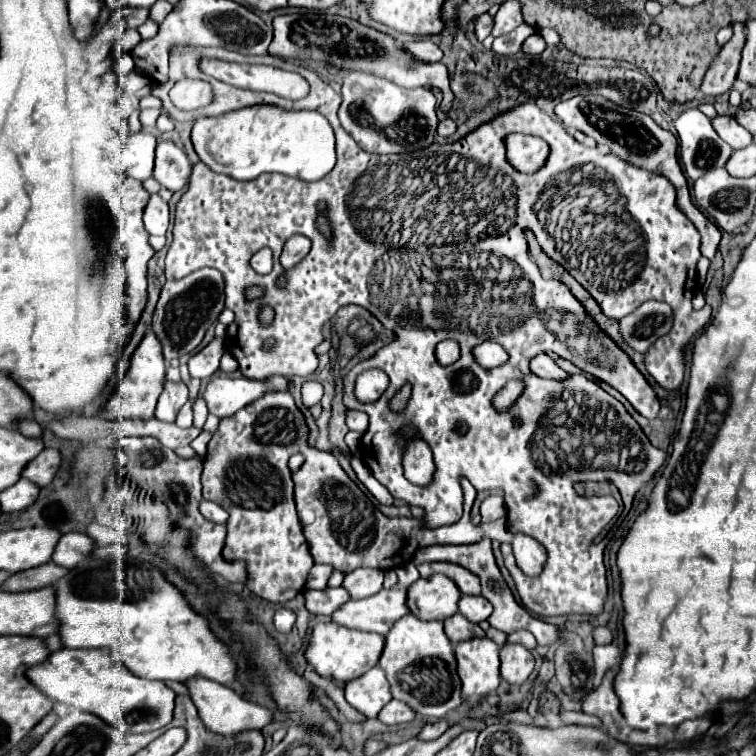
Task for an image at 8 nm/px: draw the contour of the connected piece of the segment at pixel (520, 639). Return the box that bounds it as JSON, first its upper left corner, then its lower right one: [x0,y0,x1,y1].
[506,631,538,651]

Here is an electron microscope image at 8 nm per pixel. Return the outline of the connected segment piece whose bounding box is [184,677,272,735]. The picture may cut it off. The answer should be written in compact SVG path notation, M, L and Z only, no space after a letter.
M190 677L184 681L184 685L188 687L190 697L198 709L198 715L202 717L206 727L220 733L220 735L232 735L232 733L238 733L242 729L262 729L264 725L268 725L272 721L270 709L264 709L264 707L258 707L254 703L244 701L232 689L222 687L216 681L210 681L204 677Z

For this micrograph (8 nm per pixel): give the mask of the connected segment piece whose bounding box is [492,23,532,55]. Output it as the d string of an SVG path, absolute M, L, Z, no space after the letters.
M522 23L520 27L516 27L514 31L510 31L508 35L502 35L498 39L494 39L492 51L498 55L514 55L520 51L522 43L526 41L526 37L532 35L532 27L528 27L526 23Z

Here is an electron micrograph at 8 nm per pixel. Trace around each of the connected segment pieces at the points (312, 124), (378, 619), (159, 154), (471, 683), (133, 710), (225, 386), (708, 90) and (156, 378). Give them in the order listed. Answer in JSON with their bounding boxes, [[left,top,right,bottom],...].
[[192,105,336,181],[332,563,418,635],[154,141,192,193],[456,637,500,697],[26,649,176,733],[204,377,288,417],[702,23,746,95],[100,331,166,421]]

